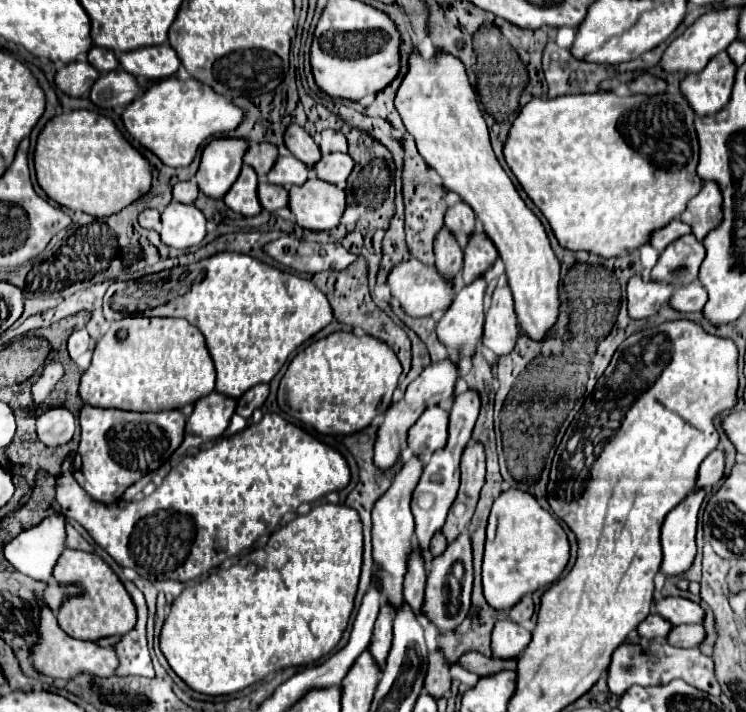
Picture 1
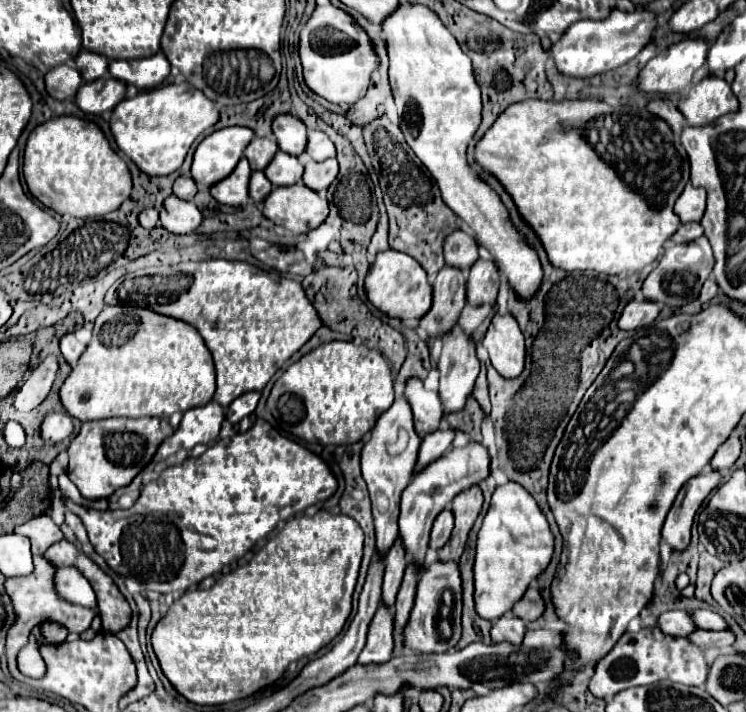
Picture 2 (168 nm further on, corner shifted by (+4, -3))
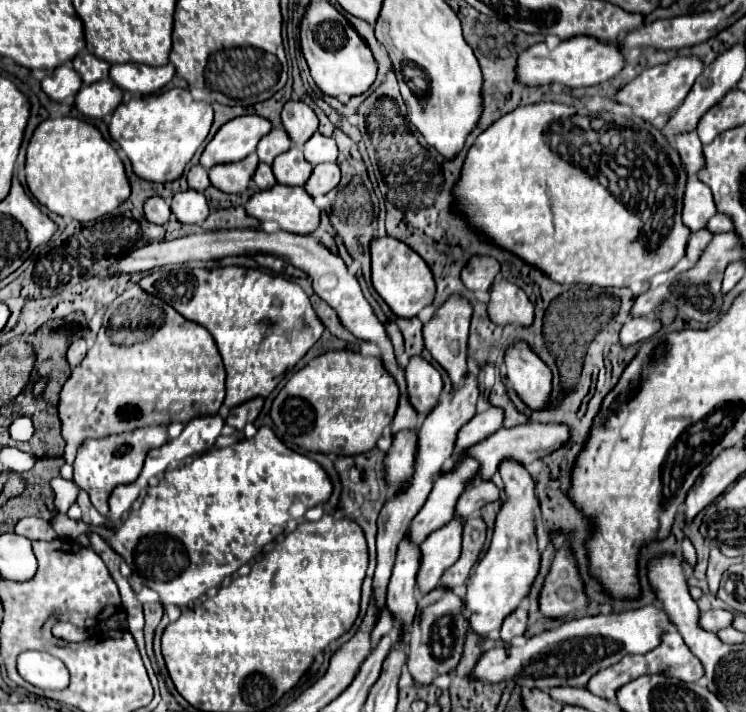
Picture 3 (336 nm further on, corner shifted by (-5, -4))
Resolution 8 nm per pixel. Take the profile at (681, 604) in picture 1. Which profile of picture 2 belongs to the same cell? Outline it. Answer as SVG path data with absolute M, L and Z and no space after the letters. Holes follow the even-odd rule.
M695 609L695 621L699 621L699 629L729 629L727 621L715 613L715 611L707 611L707 609Z

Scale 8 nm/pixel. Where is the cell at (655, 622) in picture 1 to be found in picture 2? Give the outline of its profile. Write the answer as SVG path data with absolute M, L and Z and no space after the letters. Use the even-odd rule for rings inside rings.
M667 611L659 615L659 627L663 629L663 633L683 635L683 637L691 635L697 629L689 611Z

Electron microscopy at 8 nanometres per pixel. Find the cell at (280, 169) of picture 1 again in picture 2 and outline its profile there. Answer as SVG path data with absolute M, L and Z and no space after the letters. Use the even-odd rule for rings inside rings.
M277 151L275 157L271 159L271 163L265 169L267 179L273 183L273 187L281 187L281 185L295 185L301 181L303 175L303 165L297 157Z

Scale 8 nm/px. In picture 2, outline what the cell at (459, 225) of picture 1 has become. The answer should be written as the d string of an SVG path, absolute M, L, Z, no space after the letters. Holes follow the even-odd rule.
M465 231L451 233L451 237L445 241L443 251L447 265L455 269L471 269L471 265L479 259L477 243Z

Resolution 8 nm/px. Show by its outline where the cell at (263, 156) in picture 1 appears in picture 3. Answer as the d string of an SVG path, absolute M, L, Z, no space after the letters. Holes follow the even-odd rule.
M276 126L270 130L270 134L266 134L260 142L258 142L258 148L256 148L256 154L260 158L260 162L264 164L272 164L274 158L282 152L286 152L288 148L292 146L286 130L282 126Z

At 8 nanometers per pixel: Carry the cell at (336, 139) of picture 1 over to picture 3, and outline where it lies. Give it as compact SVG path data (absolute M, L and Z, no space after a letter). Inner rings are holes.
M316 132L306 144L304 144L304 156L308 158L310 164L324 164L324 162L336 162L338 156L338 146L332 138L322 136Z

